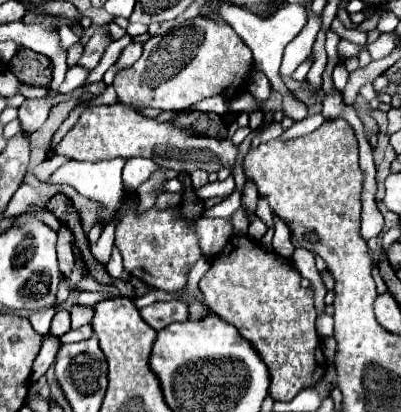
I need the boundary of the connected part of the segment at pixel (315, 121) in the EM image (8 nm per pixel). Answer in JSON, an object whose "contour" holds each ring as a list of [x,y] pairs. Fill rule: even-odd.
{"contour":[[[321,113],[311,115],[311,117],[307,117],[307,119],[303,119],[303,121],[297,121],[297,123],[295,123],[291,129],[283,131],[281,139],[293,139],[293,137],[299,137],[299,135],[311,133],[311,131],[315,131],[317,127],[321,127],[323,123],[325,123],[325,117],[323,117]]]}

